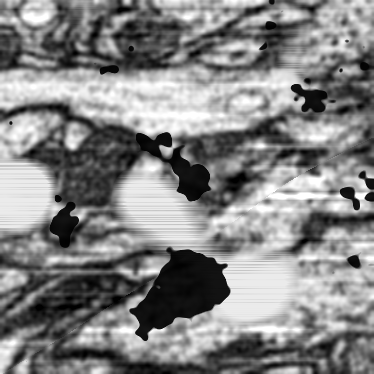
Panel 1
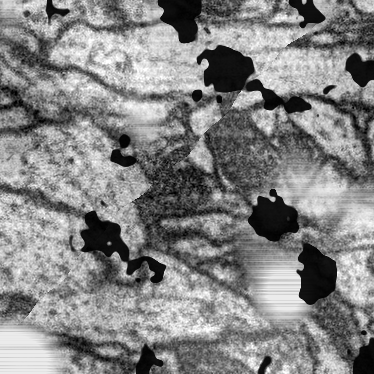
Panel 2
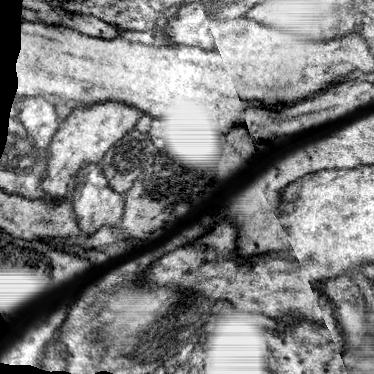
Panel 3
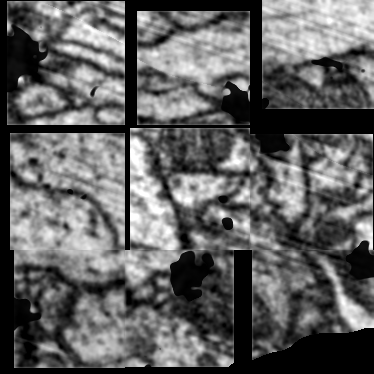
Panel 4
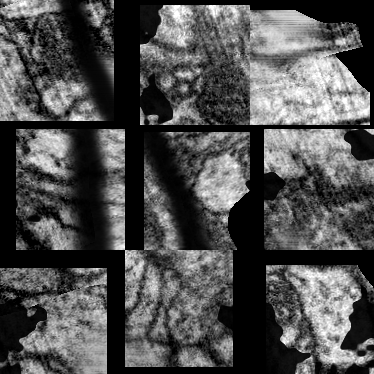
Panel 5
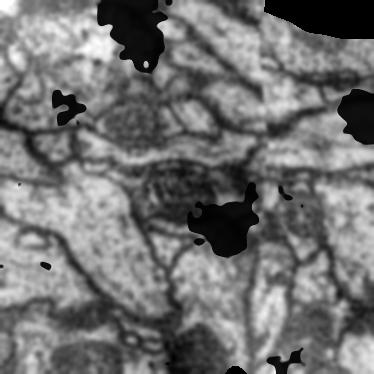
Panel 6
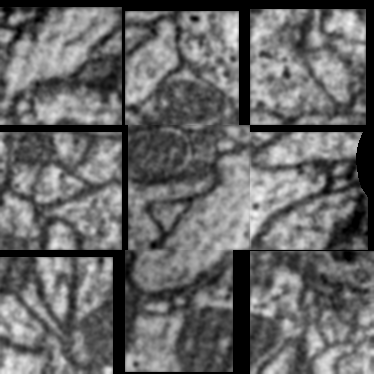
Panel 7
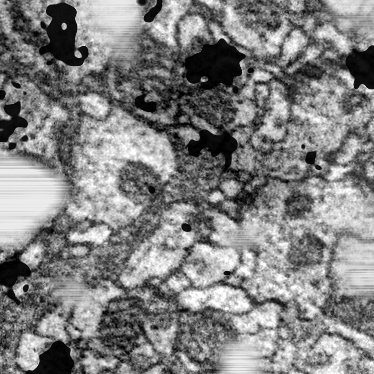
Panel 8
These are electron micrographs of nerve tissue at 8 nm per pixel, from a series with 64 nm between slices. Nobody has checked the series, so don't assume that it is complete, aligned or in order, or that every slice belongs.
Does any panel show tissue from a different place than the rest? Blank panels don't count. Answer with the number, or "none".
8

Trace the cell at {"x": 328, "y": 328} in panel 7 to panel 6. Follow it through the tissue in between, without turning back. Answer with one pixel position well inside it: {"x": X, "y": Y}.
{"x": 1, "y": 350}

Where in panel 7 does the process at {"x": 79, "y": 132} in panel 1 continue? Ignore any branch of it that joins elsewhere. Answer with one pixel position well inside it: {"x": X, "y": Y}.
{"x": 68, "y": 149}

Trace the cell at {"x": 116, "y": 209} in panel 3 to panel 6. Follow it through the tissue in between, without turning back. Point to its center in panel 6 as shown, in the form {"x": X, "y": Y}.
{"x": 311, "y": 283}

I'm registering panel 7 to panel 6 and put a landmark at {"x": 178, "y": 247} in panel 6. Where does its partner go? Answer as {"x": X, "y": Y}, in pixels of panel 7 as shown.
{"x": 157, "y": 212}

